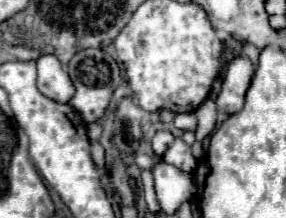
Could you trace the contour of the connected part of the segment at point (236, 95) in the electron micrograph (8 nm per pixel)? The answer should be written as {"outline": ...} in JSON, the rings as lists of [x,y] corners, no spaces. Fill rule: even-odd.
{"outline":[[[246,56],[230,60],[222,72],[222,90],[216,96],[216,106],[224,114],[236,114],[244,106],[244,96],[250,86],[254,66]]]}

